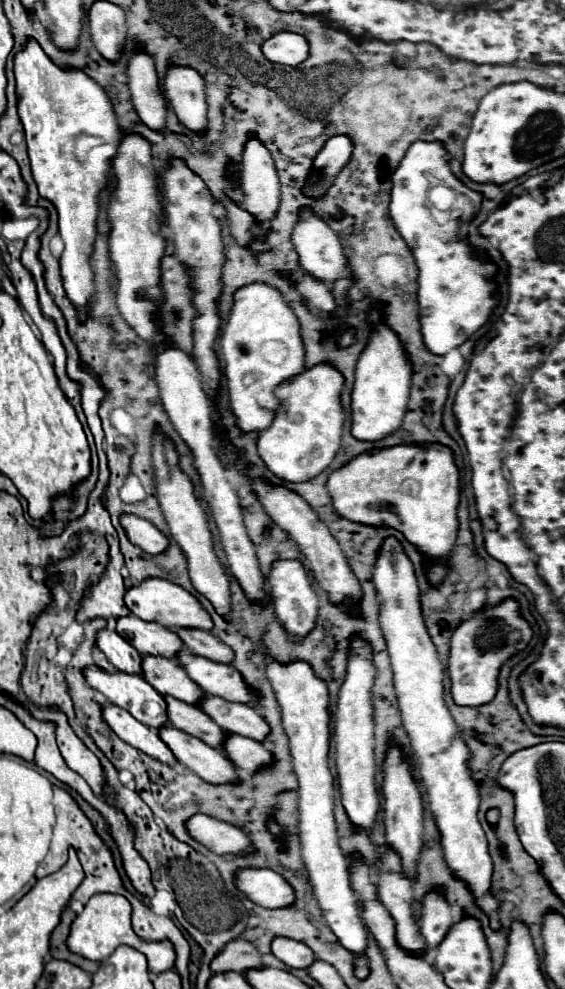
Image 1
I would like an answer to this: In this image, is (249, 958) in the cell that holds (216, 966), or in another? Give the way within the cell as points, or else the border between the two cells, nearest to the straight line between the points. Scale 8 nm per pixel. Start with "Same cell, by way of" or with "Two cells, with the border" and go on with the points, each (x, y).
Same cell, by way of (232, 961)

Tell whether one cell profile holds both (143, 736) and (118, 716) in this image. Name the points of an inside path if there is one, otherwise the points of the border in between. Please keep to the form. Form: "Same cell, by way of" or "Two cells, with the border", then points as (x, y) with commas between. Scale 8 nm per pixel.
Same cell, by way of (129, 721)

